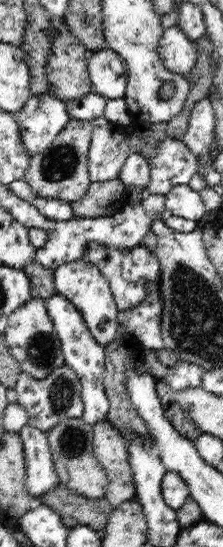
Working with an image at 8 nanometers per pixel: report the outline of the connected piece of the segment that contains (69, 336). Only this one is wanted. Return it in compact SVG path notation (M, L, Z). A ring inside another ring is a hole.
M54 295L46 301L47 313L53 322L54 330L59 336L63 359L81 380L81 397L83 400L82 419L92 426L106 422L109 411L104 382L105 348L92 336L80 311L65 296Z

